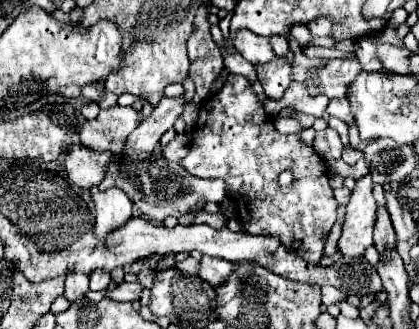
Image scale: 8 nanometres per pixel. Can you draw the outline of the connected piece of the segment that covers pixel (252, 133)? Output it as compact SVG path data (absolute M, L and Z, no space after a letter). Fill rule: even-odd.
M228 75L222 91L212 93L200 105L200 117L196 121L196 135L188 155L180 161L180 165L196 177L226 179L226 191L238 205L238 221L242 223L242 231L254 235L273 235L280 238L283 244L290 247L298 239L306 251L313 255L314 264L322 257L322 247L336 221L338 201L334 199L332 187L328 183L328 171L324 161L312 147L304 147L298 135L282 135L274 129L274 119L268 117L262 109L262 101L254 95L250 83L242 75ZM290 169L294 171L294 181L288 187L278 187L278 175Z

